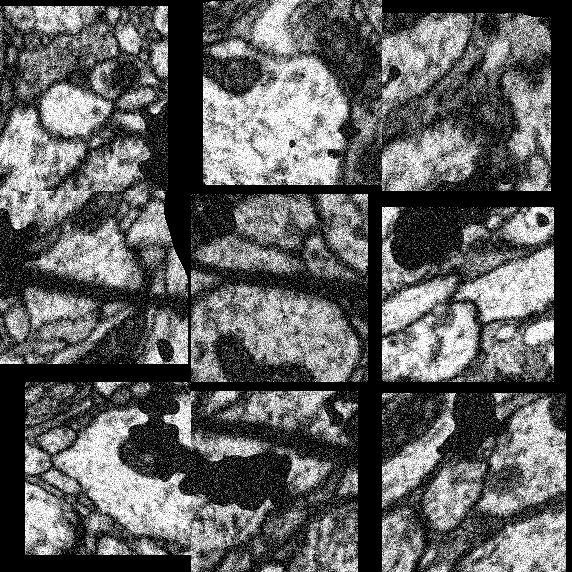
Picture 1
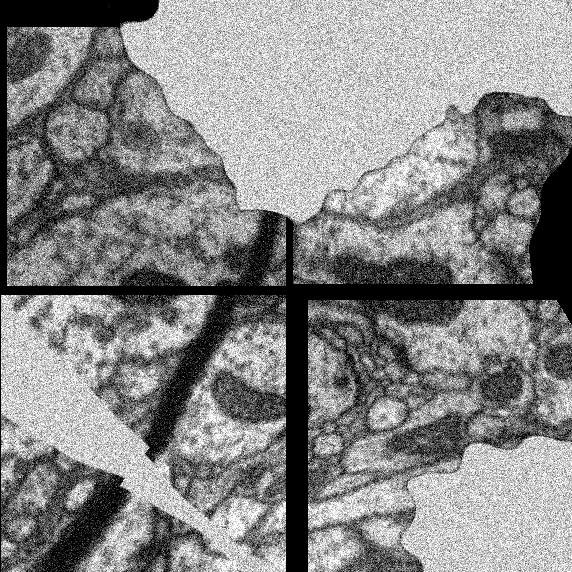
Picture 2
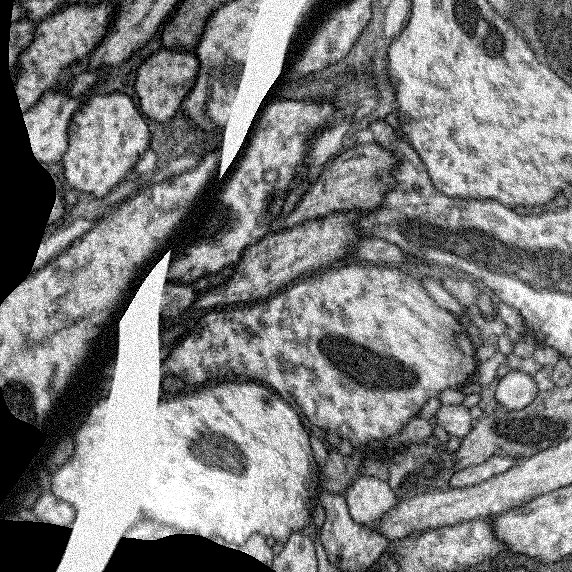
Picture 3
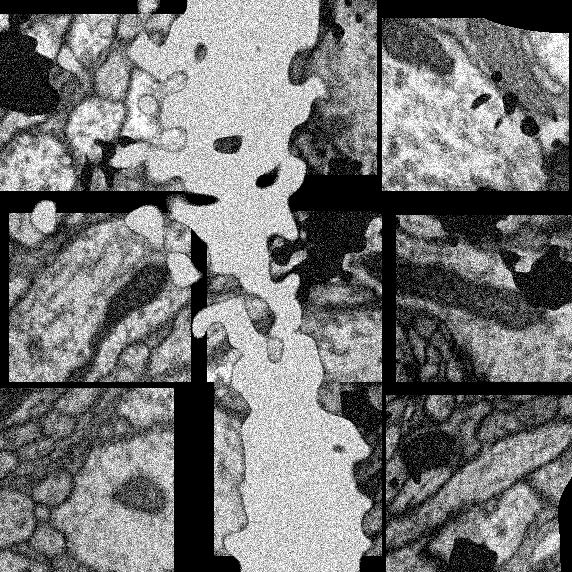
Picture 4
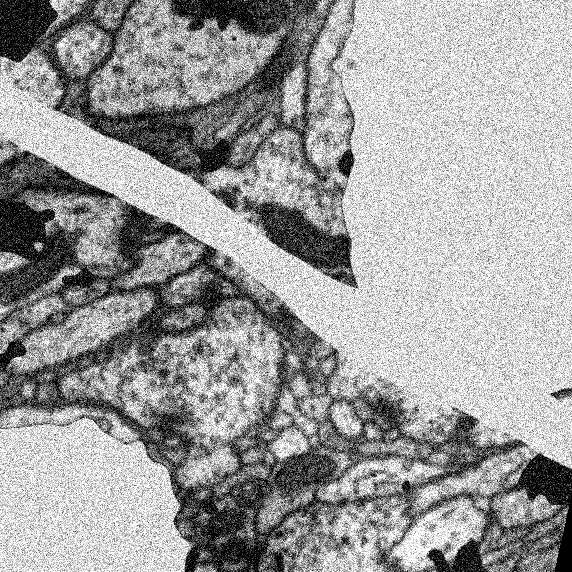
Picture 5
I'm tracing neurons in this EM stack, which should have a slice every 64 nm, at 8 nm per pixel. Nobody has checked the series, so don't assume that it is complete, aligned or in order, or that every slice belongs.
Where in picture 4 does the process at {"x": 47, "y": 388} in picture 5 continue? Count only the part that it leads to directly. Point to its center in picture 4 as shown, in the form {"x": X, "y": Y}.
{"x": 122, "y": 427}

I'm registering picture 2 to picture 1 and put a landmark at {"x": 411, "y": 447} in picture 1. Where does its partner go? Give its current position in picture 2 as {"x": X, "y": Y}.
{"x": 31, "y": 82}

